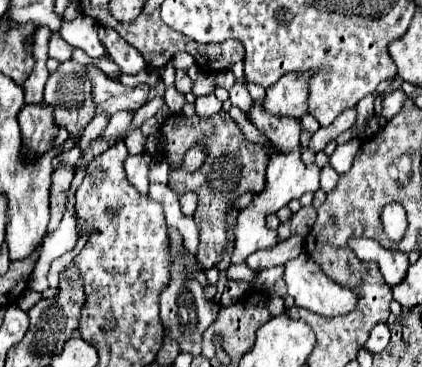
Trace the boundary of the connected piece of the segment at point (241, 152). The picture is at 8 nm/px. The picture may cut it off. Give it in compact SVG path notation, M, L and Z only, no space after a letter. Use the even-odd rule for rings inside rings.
M220 110L218 114L212 114L212 116L208 116L208 118L200 118L200 116L190 116L190 118L186 118L184 114L172 114L172 116L166 118L166 122L160 126L160 134L162 134L162 138L166 140L164 160L166 160L168 164L172 164L172 166L170 166L168 186L170 186L178 196L182 196L184 192L194 192L194 194L200 196L200 198L198 198L198 210L194 212L194 222L196 222L196 226L198 226L198 230L200 230L198 258L200 258L202 268L208 270L208 268L212 268L212 266L218 266L218 262L220 262L222 256L224 256L224 248L226 248L226 242L228 242L226 214L228 214L232 202L234 202L236 198L240 198L242 194L246 194L246 192L262 192L264 180L266 180L268 152L266 152L262 146L258 146L258 144L254 144L254 142L248 142L248 140L244 138L244 134L240 132L240 128L236 126L236 122L234 122L234 120L230 118L230 114L224 112L224 110ZM200 138L210 146L210 156L208 156L206 164L204 164L198 172L194 172L194 174L182 172L178 166L180 166L180 162L182 162L184 152L190 148L192 142L196 142L196 140L200 140Z

